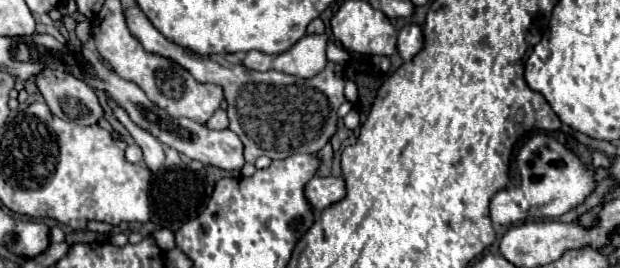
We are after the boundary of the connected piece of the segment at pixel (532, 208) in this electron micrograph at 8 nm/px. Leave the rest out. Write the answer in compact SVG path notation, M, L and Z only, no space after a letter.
M536 133L522 145L522 149L516 155L516 165L522 177L520 187L498 191L490 201L490 215L492 221L498 225L514 225L538 221L544 217L560 217L566 211L578 207L596 187L592 177L594 171L584 167L568 147L564 147L546 133Z

